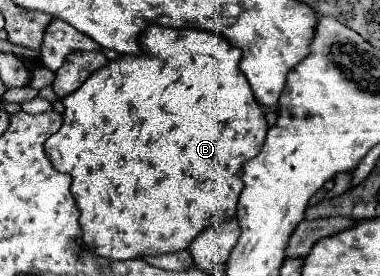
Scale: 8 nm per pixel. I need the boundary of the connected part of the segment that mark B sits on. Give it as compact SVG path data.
M151 24L139 40L139 46L143 54L123 54L111 62L107 62L103 68L93 72L85 80L85 84L75 90L73 94L65 96L61 102L65 106L63 112L63 126L45 142L45 154L49 156L51 164L59 170L65 172L73 178L71 192L77 202L77 208L81 212L79 224L83 228L83 242L95 252L97 256L103 256L107 260L129 260L129 258L139 258L143 254L165 254L165 252L177 252L189 246L189 242L207 226L213 222L223 222L229 216L235 216L235 206L237 198L243 190L243 180L241 180L241 166L245 160L243 158L255 158L261 152L261 146L265 142L267 134L267 120L261 112L261 106L257 104L251 86L245 78L245 74L239 70L241 62L241 50L231 46L225 38L217 36L215 32L209 30L191 30L191 28L165 28Z

